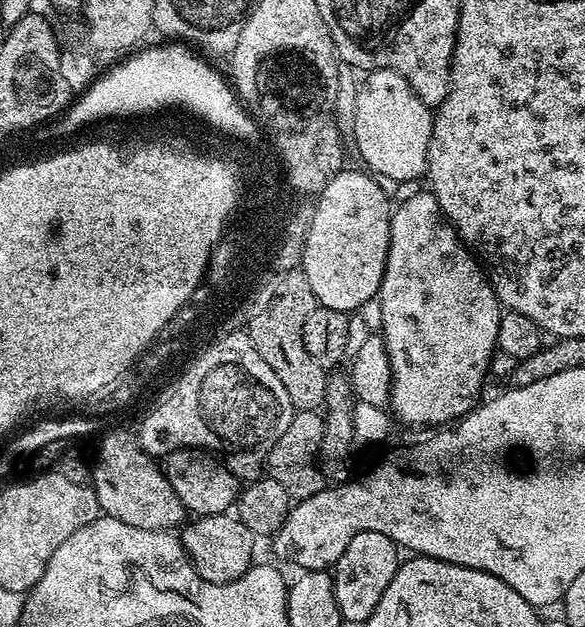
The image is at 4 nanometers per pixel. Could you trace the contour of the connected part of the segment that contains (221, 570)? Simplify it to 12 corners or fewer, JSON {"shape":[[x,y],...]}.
{"shape":[[203,515],[180,528],[203,581],[230,583],[254,566],[239,517]]}

